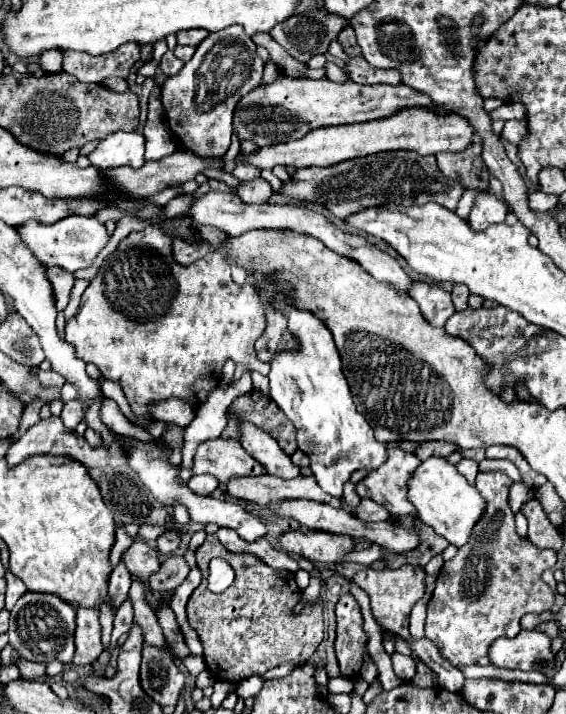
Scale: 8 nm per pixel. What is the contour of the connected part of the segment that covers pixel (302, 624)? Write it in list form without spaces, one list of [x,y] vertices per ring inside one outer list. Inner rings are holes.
[[[207,535],[205,543],[197,549],[197,567],[203,573],[201,585],[193,591],[187,603],[187,619],[189,625],[197,631],[201,643],[203,643],[203,657],[205,665],[215,677],[215,681],[229,681],[229,683],[239,683],[251,675],[265,675],[269,669],[283,665],[287,661],[293,661],[297,665],[303,665],[309,655],[317,649],[317,645],[323,639],[323,609],[321,601],[313,607],[303,609],[301,613],[293,615],[293,605],[299,603],[299,587],[295,583],[293,573],[289,571],[277,571],[267,567],[259,557],[255,555],[237,555],[227,551],[215,535]],[[213,557],[221,557],[227,563],[233,563],[235,569],[235,585],[231,585],[225,593],[219,593],[215,599],[215,593],[207,591],[207,565]]]

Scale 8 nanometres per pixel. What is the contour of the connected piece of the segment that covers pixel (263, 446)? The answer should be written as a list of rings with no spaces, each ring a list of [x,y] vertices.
[[[241,423],[241,445],[253,459],[263,465],[267,475],[281,479],[293,479],[299,475],[299,467],[293,465],[291,457],[279,449],[277,441],[255,425]]]

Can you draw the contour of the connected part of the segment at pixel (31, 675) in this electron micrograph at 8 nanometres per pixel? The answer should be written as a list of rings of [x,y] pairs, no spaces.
[[[25,659],[15,661],[15,665],[19,667],[23,679],[45,679],[45,677],[47,677],[47,673],[45,673],[45,667],[47,667],[47,665],[37,665],[37,663],[25,661]]]

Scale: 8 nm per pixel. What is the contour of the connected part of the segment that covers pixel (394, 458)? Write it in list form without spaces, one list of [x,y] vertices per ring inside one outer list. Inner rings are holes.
[[[385,443],[385,447],[387,447],[387,461],[377,469],[369,469],[367,475],[355,485],[355,491],[359,497],[369,497],[369,499],[385,505],[385,509],[391,515],[415,515],[415,507],[409,505],[409,501],[407,501],[407,485],[405,483],[407,483],[409,475],[417,469],[421,459],[413,453],[399,449],[399,443]]]

